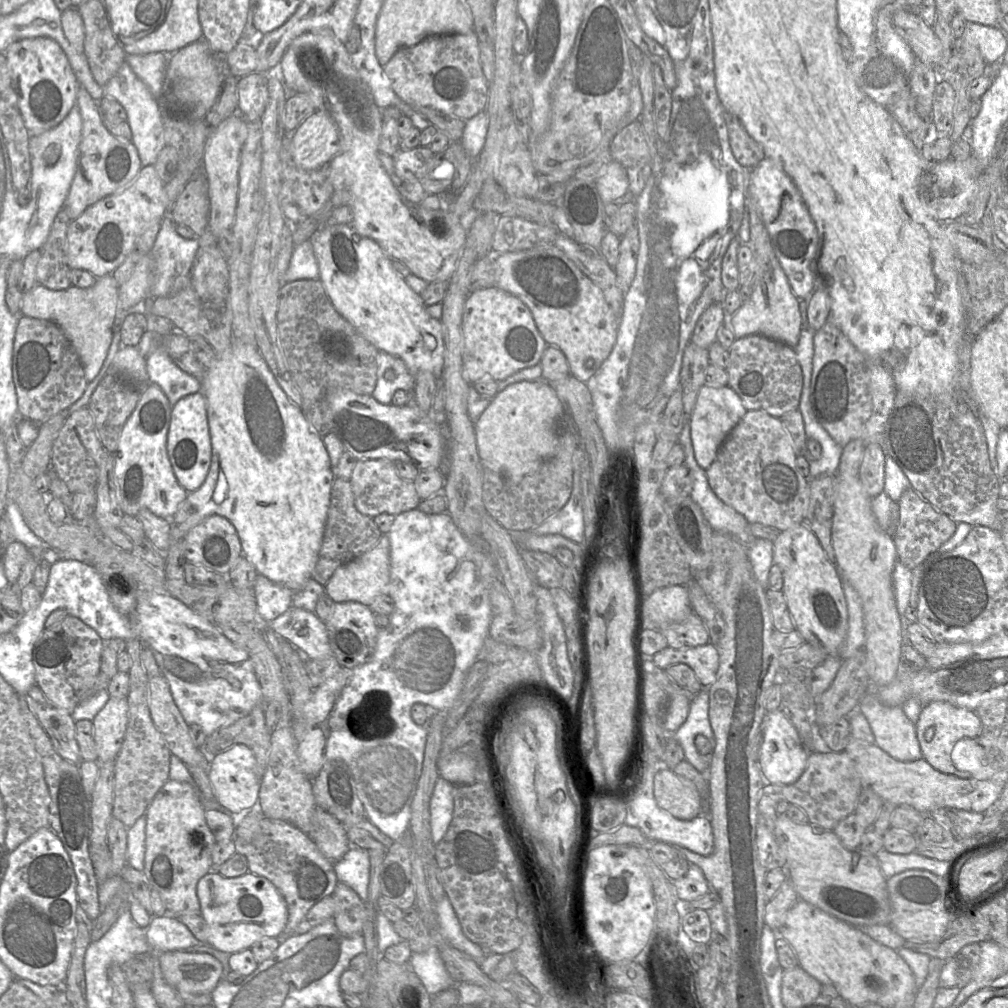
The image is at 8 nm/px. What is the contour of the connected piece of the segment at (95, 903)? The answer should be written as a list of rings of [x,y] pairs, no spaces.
[[[21,698],[21,710],[27,723],[29,733],[34,741],[37,753],[40,756],[45,782],[51,798],[49,807],[49,828],[61,840],[72,862],[77,878],[77,897],[82,916],[94,921],[101,914],[99,904],[99,882],[94,872],[90,852],[89,840],[91,833],[91,802],[85,793],[82,776],[78,765],[63,759],[53,748],[49,736],[38,720],[28,711],[25,699]]]

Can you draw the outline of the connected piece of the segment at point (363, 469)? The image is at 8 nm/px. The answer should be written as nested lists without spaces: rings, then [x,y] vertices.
[[[387,459],[357,460],[349,482],[356,509],[370,518],[382,513],[398,515],[416,509],[421,501],[414,483],[402,479],[395,463]]]

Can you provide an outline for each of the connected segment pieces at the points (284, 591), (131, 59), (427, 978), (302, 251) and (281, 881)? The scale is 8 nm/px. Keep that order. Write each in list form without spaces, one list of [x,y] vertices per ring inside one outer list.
[[[263,575],[255,578],[253,590],[260,622],[277,618],[292,605],[294,592]]]
[[[163,52],[126,54],[126,62],[132,71],[145,83],[157,100],[160,100],[162,94],[167,61],[168,54]]]
[[[434,945],[426,952],[413,953],[409,965],[431,996],[449,989],[449,985],[454,985],[453,979],[446,970],[439,951]]]
[[[310,240],[295,246],[289,266],[283,276],[283,282],[305,279],[319,279],[318,261]]]
[[[264,817],[253,840],[238,845],[238,852],[247,858],[249,872],[272,882],[286,901],[288,919],[282,938],[294,934],[312,906],[333,895],[338,884],[333,863],[321,853],[313,840],[296,826],[283,820]]]

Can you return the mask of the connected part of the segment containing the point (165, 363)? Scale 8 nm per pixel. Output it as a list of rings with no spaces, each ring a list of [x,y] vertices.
[[[157,348],[146,357],[148,383],[158,385],[171,406],[181,398],[201,391],[201,382],[182,371],[169,358],[164,348]]]

